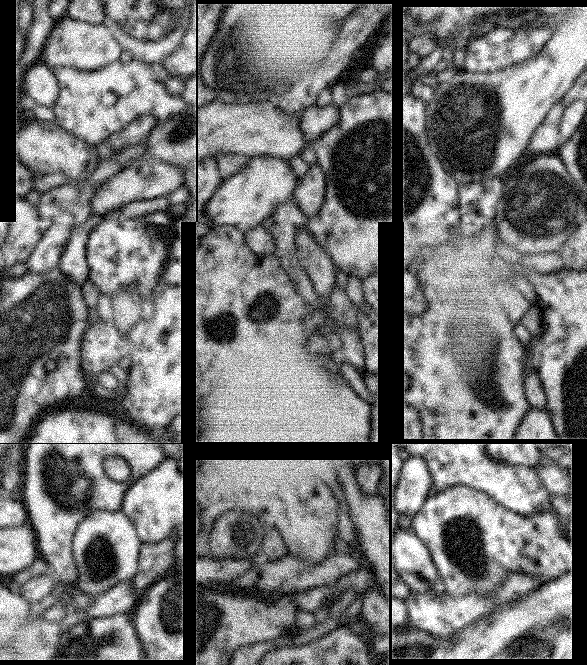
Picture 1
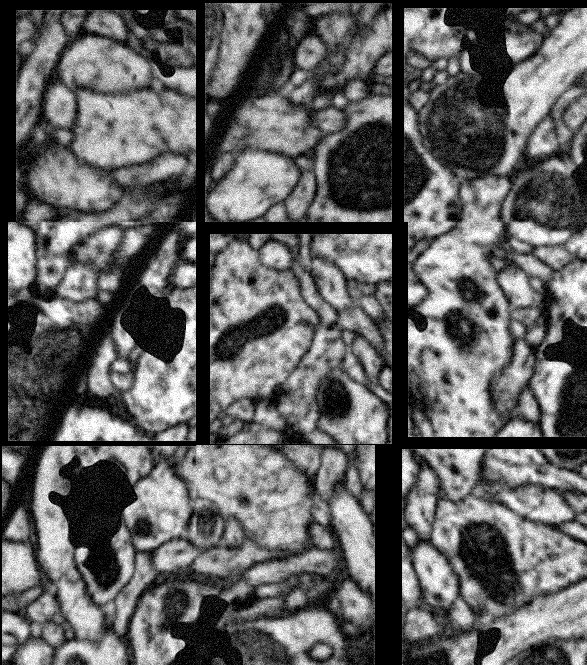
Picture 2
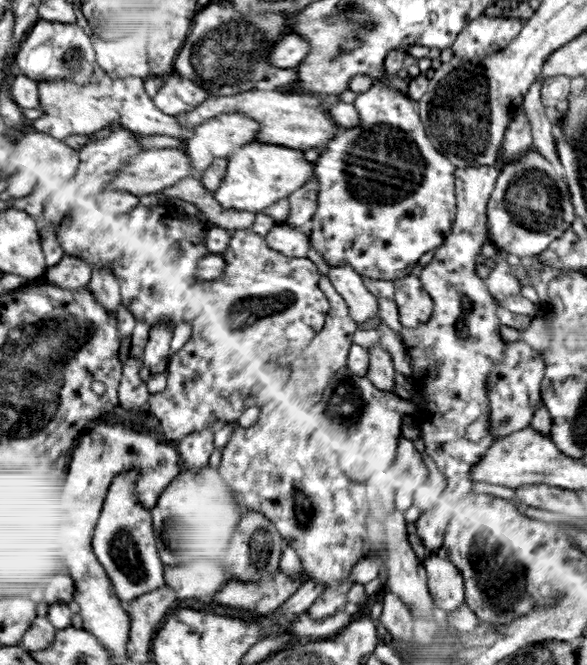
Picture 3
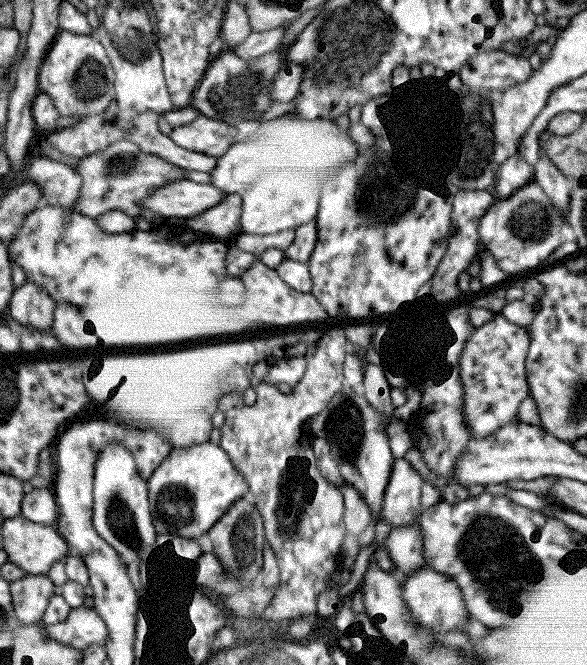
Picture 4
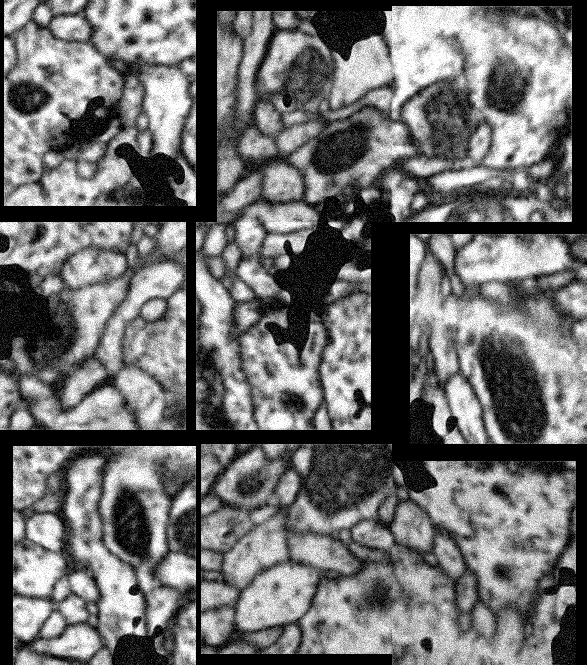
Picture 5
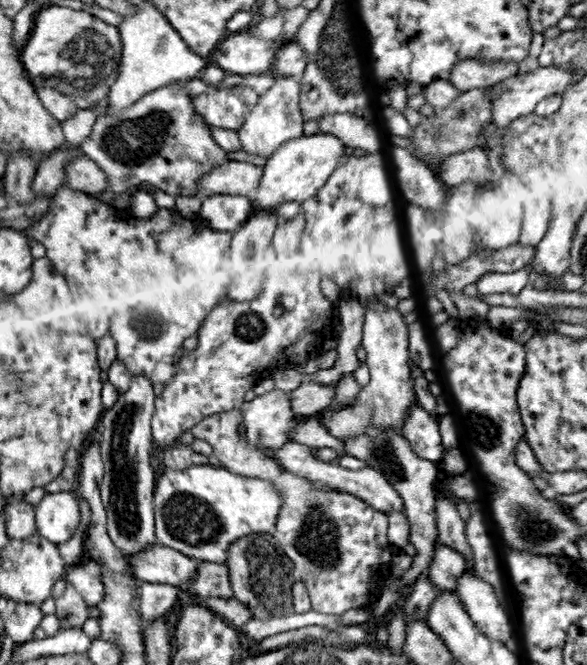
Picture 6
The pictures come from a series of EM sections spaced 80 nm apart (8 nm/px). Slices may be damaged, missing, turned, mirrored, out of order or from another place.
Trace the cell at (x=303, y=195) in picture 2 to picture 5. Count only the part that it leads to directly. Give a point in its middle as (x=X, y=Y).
(x=72, y=1)

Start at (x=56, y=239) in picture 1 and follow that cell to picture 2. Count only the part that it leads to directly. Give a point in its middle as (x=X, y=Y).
(x=80, y=284)

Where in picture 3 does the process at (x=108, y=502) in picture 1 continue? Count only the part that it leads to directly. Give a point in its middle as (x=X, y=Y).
(x=98, y=455)

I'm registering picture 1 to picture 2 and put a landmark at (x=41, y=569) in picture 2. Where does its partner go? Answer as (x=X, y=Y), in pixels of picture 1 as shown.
(x=38, y=553)

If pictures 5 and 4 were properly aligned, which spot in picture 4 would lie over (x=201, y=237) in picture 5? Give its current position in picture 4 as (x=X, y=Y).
(x=441, y=275)

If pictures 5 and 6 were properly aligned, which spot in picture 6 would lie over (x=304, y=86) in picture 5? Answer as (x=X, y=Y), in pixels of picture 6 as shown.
(x=81, y=67)

